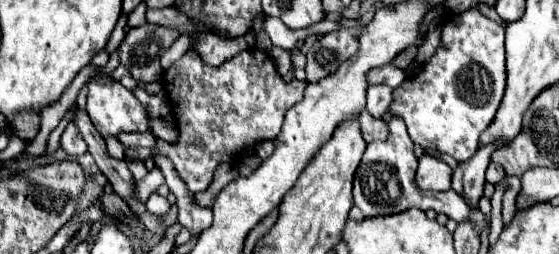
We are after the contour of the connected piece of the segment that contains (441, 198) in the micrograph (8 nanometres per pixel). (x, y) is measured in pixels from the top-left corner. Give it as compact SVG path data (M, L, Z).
M391 118L387 122L389 128L389 136L383 142L371 142L367 144L367 150L361 158L361 164L355 172L355 180L353 180L353 198L355 198L355 206L361 208L363 216L385 216L385 214L399 214L405 212L409 208L419 208L419 210L429 210L433 208L435 212L443 212L447 214L447 218L455 220L455 222L463 222L463 220L471 220L475 224L475 228L481 232L485 226L483 214L479 210L473 210L467 206L467 202L455 192L455 190L447 190L447 192L429 192L429 190L421 190L417 186L415 178L415 170L417 170L417 158L413 154L413 142L407 134L407 128L403 120L399 118Z

